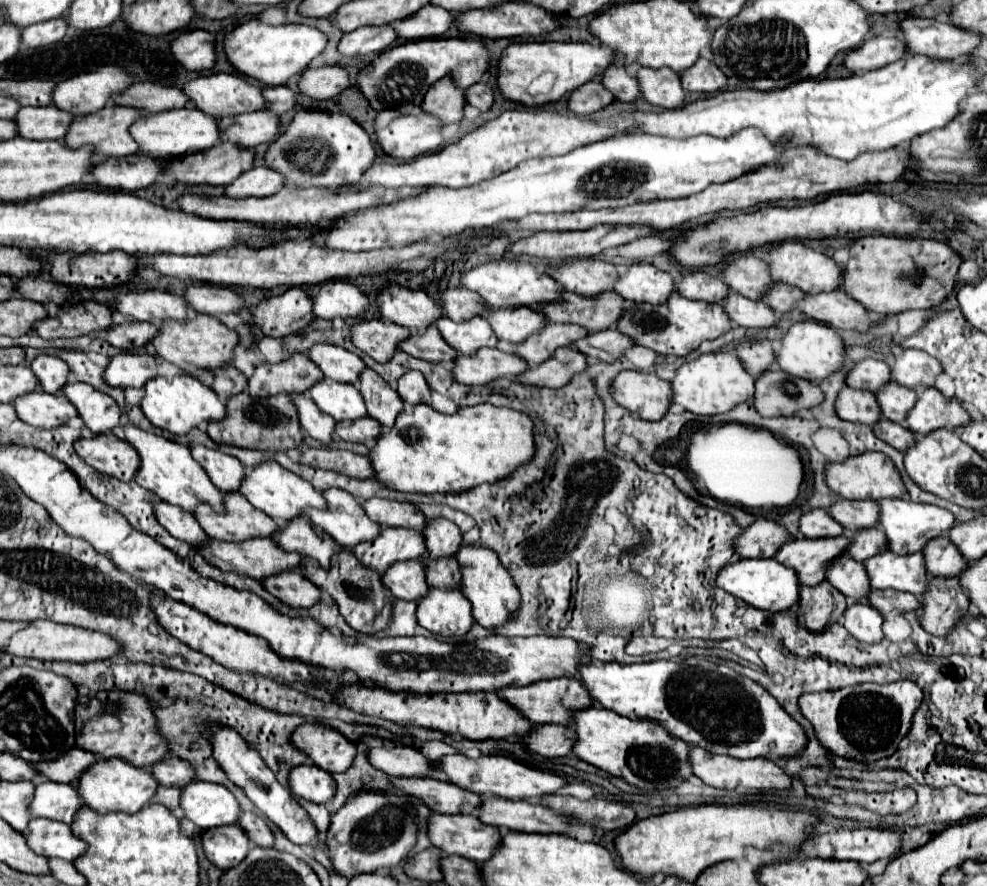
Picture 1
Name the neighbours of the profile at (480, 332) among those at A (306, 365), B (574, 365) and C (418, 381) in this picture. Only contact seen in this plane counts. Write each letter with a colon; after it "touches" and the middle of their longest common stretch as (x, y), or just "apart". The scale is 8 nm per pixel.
A: apart
B: apart
C: apart

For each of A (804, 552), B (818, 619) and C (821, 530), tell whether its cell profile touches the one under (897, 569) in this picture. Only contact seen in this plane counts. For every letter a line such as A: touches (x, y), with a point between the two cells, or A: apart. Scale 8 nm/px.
A: apart
B: apart
C: apart

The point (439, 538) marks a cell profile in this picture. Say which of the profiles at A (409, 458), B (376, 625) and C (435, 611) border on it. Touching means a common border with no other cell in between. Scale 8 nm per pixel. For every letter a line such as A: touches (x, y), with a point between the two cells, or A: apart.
A: apart
B: apart
C: apart

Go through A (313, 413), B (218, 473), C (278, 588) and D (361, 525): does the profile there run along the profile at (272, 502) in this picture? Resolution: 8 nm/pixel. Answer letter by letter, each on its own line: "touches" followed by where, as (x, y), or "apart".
A: apart
B: touches (242, 480)
C: apart
D: touches (314, 507)

